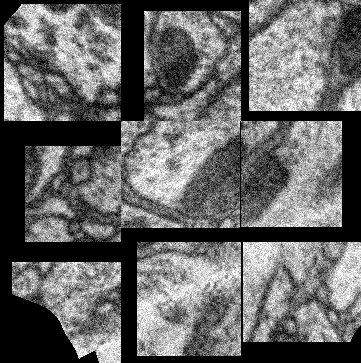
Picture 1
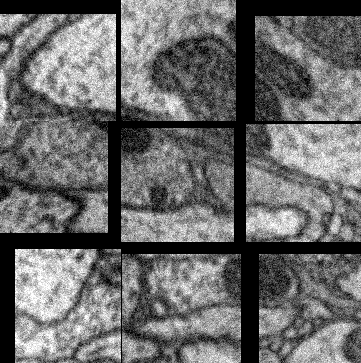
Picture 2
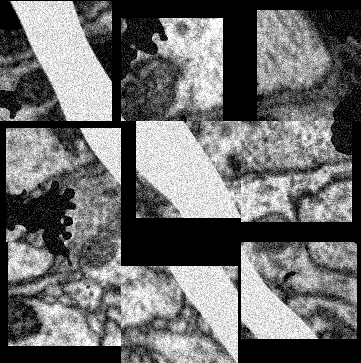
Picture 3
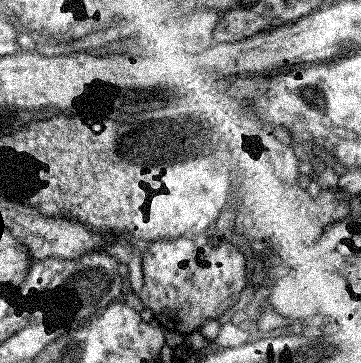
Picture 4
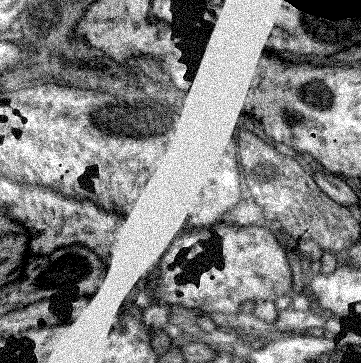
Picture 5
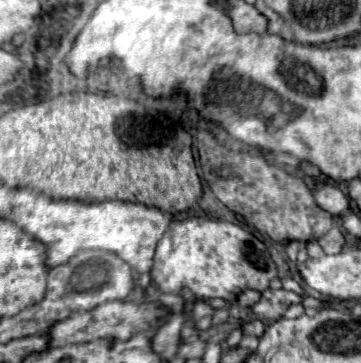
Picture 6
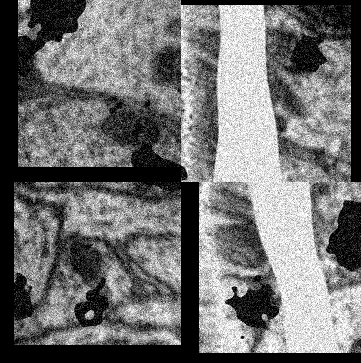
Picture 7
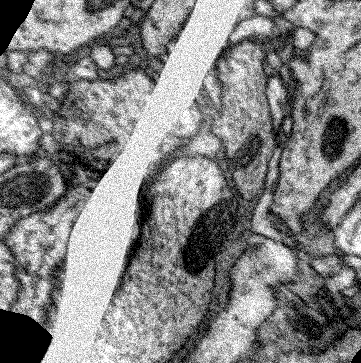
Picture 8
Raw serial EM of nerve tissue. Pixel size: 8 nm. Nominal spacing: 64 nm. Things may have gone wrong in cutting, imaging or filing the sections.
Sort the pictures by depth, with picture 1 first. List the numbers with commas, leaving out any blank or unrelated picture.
1, 4, 8, 5, 6, 3, 7, 2

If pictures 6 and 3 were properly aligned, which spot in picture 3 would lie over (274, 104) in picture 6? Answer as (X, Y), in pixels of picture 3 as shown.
(57, 116)

